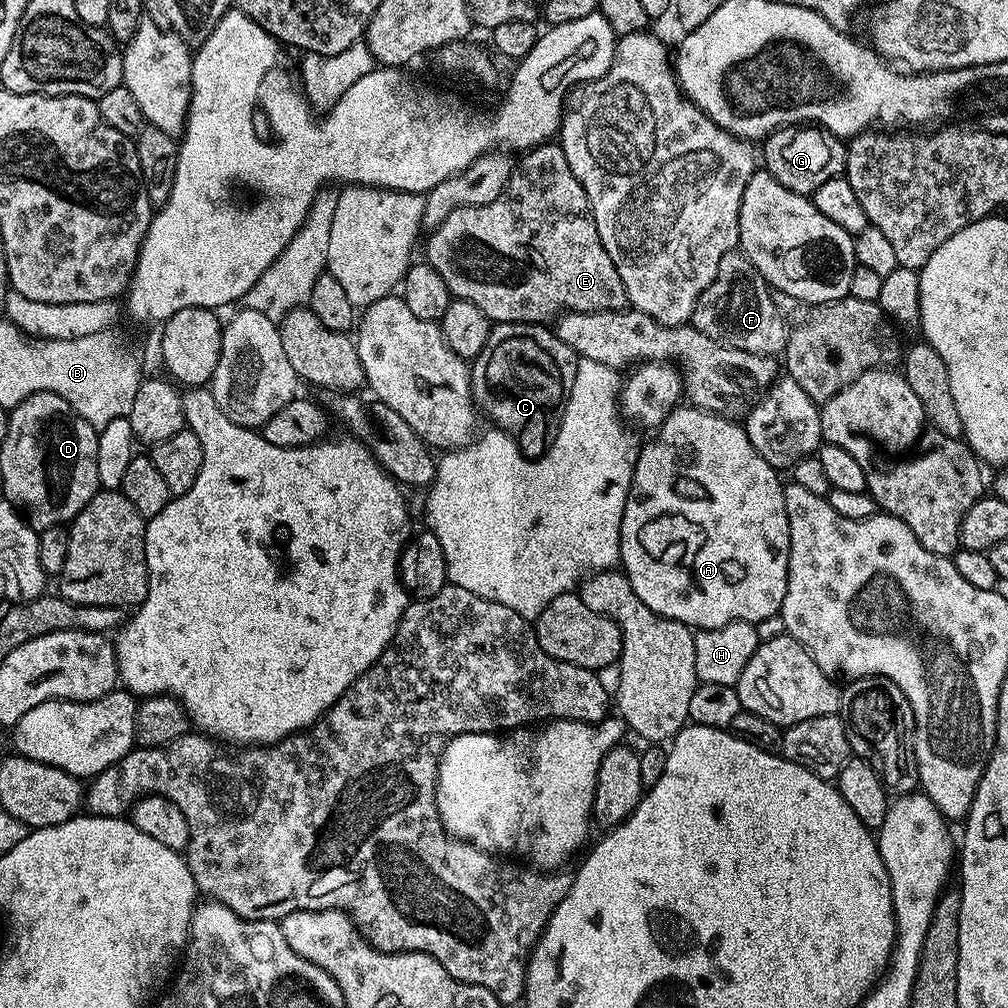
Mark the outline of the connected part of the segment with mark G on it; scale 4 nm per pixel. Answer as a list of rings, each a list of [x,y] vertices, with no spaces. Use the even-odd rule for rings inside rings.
[[[819,126],[779,128],[763,141],[762,147],[762,164],[766,171],[778,182],[782,182],[782,186],[803,196],[811,197],[818,186],[822,186],[822,182],[830,182],[830,178],[835,176],[844,176],[848,157],[847,143]]]

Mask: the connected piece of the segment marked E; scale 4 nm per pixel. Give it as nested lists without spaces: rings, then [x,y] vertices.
[[[559,143],[537,144],[536,147],[527,149],[521,156],[524,157],[518,160],[513,167],[512,177],[506,182],[502,194],[498,194],[498,198],[494,198],[494,202],[490,202],[486,206],[466,206],[454,210],[437,228],[433,228],[427,233],[428,256],[426,256],[426,262],[431,268],[438,270],[438,274],[442,274],[442,282],[446,282],[446,286],[452,291],[455,299],[474,302],[474,306],[478,306],[478,310],[482,310],[482,314],[486,314],[486,318],[496,324],[547,325],[565,312],[618,312],[627,309],[629,307],[628,295],[622,286],[622,278],[618,278],[618,270],[614,266],[610,254],[606,254],[606,246],[602,246],[602,242],[598,238],[596,223],[589,215],[586,190],[582,190],[578,178],[574,178],[574,170],[570,170],[570,162],[566,162],[566,154],[560,148]]]

